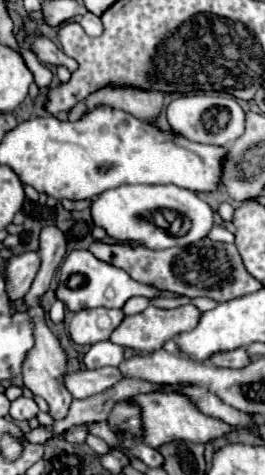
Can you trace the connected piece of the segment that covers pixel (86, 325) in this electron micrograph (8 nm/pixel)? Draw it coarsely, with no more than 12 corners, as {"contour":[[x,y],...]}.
{"contour":[[88,308],[74,314],[76,344],[108,340],[122,322],[122,310]]}

